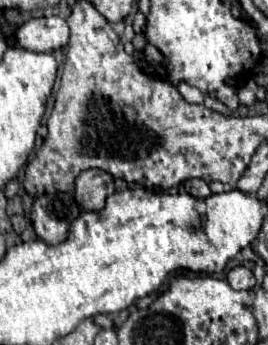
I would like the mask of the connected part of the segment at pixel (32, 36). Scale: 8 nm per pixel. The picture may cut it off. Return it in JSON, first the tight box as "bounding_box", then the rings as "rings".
{"bounding_box":[16,16,68,52],"rings":[[[60,16],[32,18],[16,30],[18,44],[32,52],[54,52],[66,46],[68,36],[68,24]]]}

